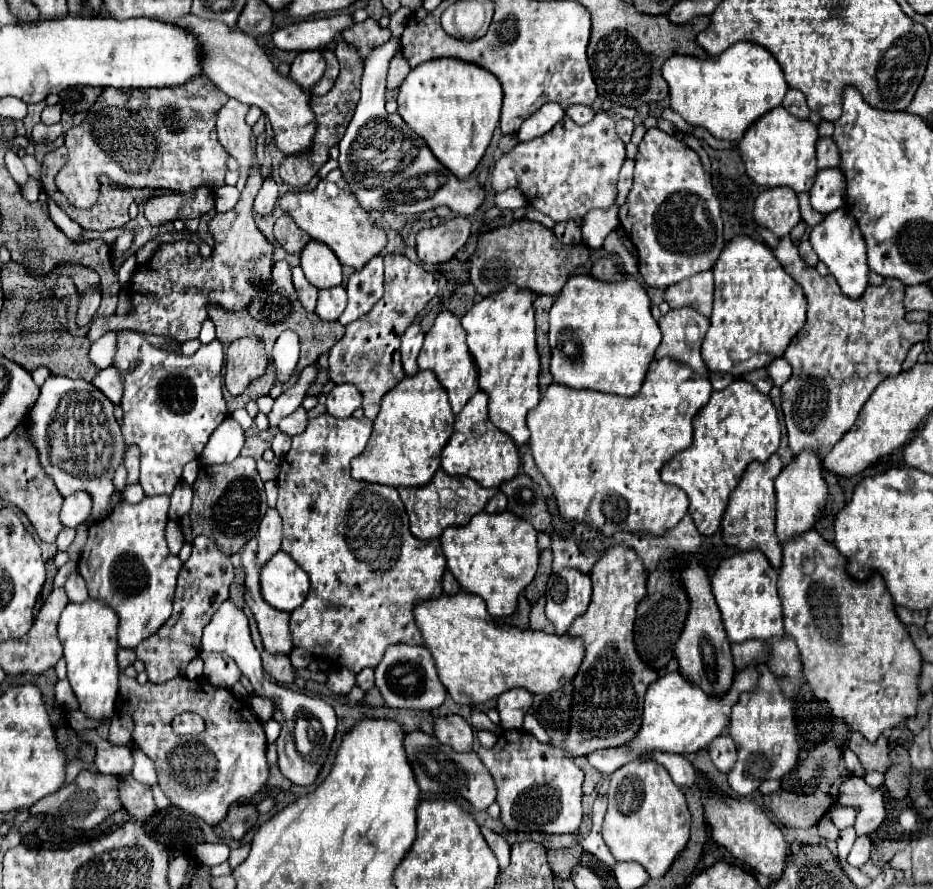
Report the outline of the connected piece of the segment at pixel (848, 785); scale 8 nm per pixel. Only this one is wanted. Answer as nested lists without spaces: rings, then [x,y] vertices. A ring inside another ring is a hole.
[[[849,777],[839,787],[837,801],[847,807],[857,809],[855,831],[857,835],[873,833],[885,819],[885,801],[879,789],[869,787],[863,777]]]

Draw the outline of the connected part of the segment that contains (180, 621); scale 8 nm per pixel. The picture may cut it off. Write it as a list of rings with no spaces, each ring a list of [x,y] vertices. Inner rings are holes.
[[[203,535],[193,539],[193,553],[189,561],[183,563],[183,569],[177,579],[173,615],[169,617],[169,623],[165,623],[165,627],[161,627],[157,635],[151,635],[149,639],[145,639],[145,643],[139,643],[139,647],[135,649],[137,659],[145,663],[149,681],[165,683],[167,679],[173,679],[185,673],[187,663],[199,655],[201,631],[205,623],[209,623],[209,619],[213,617],[213,611],[217,611],[217,607],[229,599],[231,583],[233,583],[231,559],[217,549],[213,539]]]

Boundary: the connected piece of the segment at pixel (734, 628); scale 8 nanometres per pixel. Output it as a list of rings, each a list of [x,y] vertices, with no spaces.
[[[741,551],[725,559],[713,575],[711,585],[731,643],[743,643],[747,639],[767,641],[783,635],[783,609],[777,593],[777,571],[767,565],[767,557],[761,551]]]

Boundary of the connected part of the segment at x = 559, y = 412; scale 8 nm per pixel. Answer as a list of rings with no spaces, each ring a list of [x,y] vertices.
[[[669,359],[651,363],[641,393],[633,399],[599,391],[569,391],[565,385],[551,383],[541,395],[539,405],[529,411],[527,427],[531,431],[529,449],[553,491],[561,519],[571,523],[587,521],[591,529],[605,535],[627,531],[661,537],[673,529],[687,513],[689,499],[681,489],[665,485],[659,473],[675,453],[693,443],[693,417],[709,401],[711,391],[709,377],[689,371],[689,367],[677,367]]]

